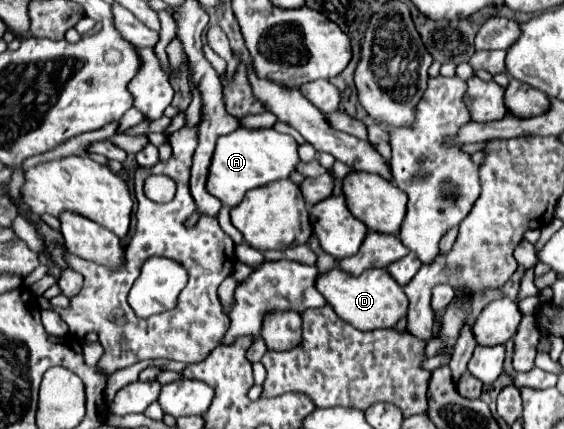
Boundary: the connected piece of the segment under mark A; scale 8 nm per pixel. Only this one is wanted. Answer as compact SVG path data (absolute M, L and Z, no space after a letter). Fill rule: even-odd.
M236 128L234 132L220 136L210 164L206 188L212 196L216 196L222 202L222 206L234 208L242 202L248 190L260 188L274 180L288 178L296 170L296 164L300 162L296 152L298 152L296 140L288 134L276 132L274 128L266 128L266 130Z

